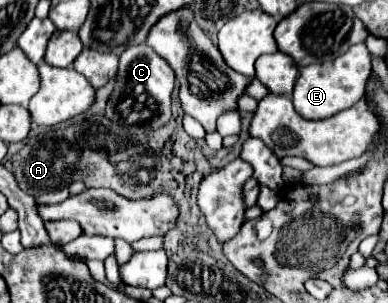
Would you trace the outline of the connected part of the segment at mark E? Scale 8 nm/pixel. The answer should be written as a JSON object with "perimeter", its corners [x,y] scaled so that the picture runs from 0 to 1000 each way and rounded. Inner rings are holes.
{"perimeter":[[[941,142],[910,149],[889,182],[858,201],[781,221],[765,254],[765,281],[755,294],[755,347],[765,373],[786,393],[843,393],[884,360],[910,353],[941,320],[941,281],[951,248],[956,248],[956,195]]]}

